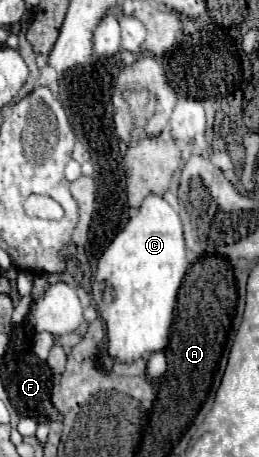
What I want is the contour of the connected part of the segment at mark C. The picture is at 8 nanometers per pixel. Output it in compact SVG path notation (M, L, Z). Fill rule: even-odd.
M155 194L147 196L141 208L137 210L137 214L129 218L123 232L115 236L115 240L99 258L99 266L93 280L93 300L95 300L97 312L105 320L107 354L115 364L131 364L135 360L149 358L153 352L161 352L169 344L177 292L185 274L199 259L193 250L189 250L185 242L185 228L181 226L179 194L177 201L177 204L171 204L170 200L163 200L161 196L155 196Z

